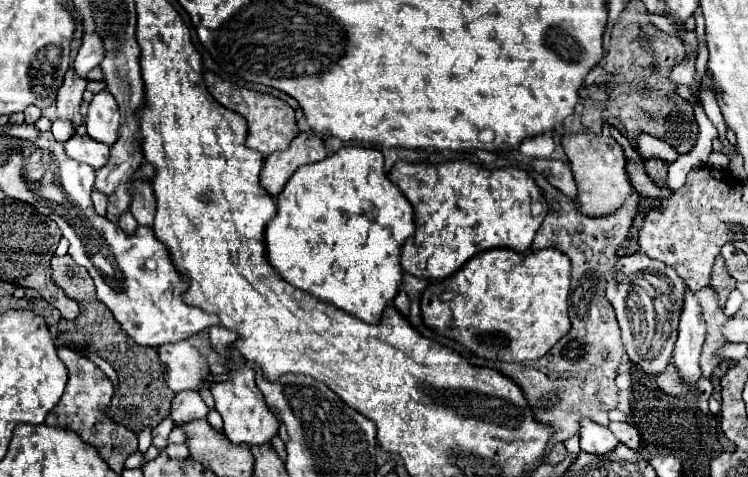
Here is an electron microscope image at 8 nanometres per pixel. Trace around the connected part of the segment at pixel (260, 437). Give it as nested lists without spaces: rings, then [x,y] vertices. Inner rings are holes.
[[[231,351],[237,365],[239,365],[239,371],[233,363],[225,361],[225,365],[229,367],[229,375],[231,379],[225,381],[225,383],[215,383],[211,387],[211,393],[215,397],[215,409],[217,413],[223,417],[225,421],[225,437],[231,441],[231,443],[245,443],[245,445],[265,445],[265,443],[271,443],[271,439],[277,435],[277,429],[279,429],[279,421],[275,419],[275,415],[269,411],[269,407],[265,405],[265,399],[261,395],[261,391],[257,389],[255,385],[255,373],[248,363],[243,363],[239,357],[239,351]]]

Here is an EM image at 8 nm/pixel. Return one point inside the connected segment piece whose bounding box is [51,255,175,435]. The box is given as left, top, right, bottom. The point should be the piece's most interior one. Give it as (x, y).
(142, 399)

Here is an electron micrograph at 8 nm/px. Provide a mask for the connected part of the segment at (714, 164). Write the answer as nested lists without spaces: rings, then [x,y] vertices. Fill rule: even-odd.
[[[711,151],[707,165],[709,165],[711,169],[727,169],[729,159],[725,159],[725,155],[723,155],[723,153],[719,153],[719,151]]]

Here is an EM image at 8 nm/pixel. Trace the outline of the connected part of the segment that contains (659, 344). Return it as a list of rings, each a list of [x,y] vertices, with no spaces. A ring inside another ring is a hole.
[[[635,251],[631,255],[619,257],[617,263],[605,273],[605,281],[607,281],[605,297],[615,309],[615,315],[621,327],[623,345],[627,349],[629,359],[637,367],[641,367],[645,373],[651,373],[651,375],[663,373],[665,367],[669,365],[673,343],[677,339],[677,323],[679,323],[681,303],[683,303],[683,293],[685,293],[683,279],[673,271],[673,267],[665,267],[665,263],[657,263],[655,259],[649,259],[645,253]],[[635,287],[641,287],[647,291],[655,317],[645,317],[645,309],[635,305],[631,297],[631,291]]]

